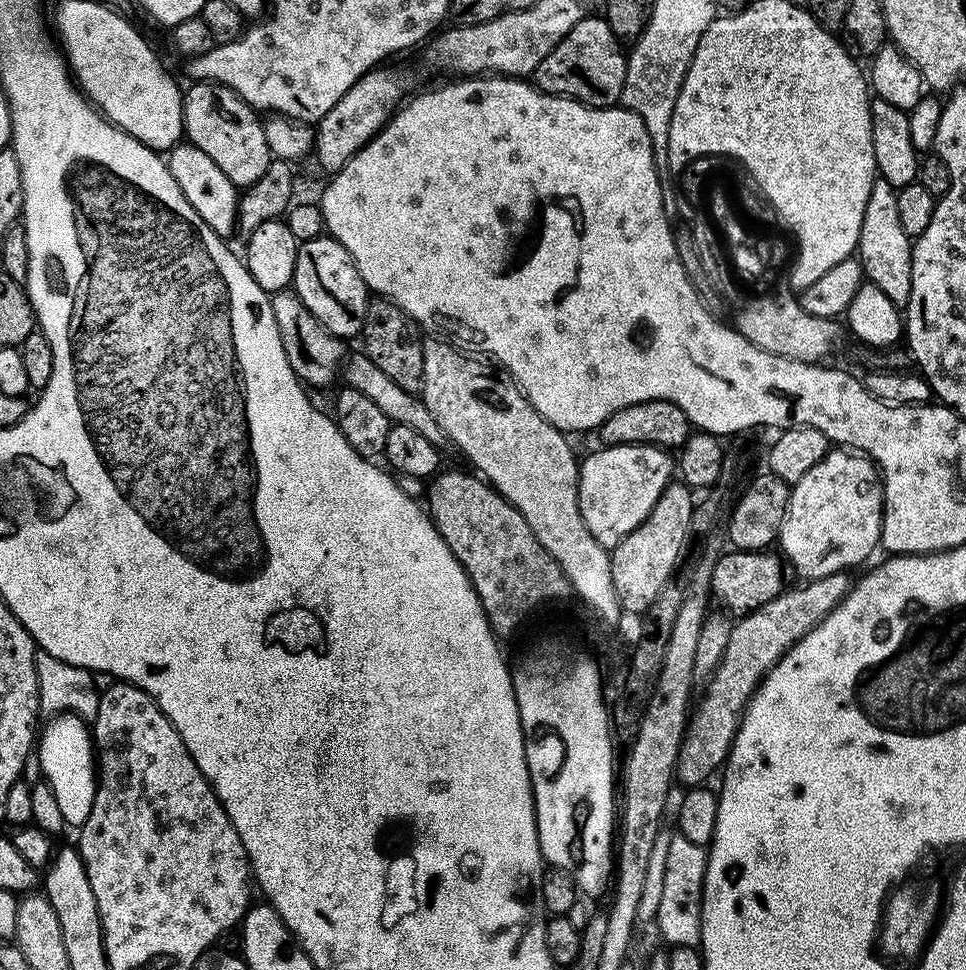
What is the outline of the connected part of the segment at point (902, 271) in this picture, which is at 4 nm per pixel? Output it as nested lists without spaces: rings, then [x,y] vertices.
[[[878,178],[872,183],[870,198],[866,198],[856,252],[867,283],[878,286],[878,290],[882,290],[882,294],[886,294],[886,298],[890,298],[890,302],[894,302],[902,310],[910,302],[913,243],[913,237],[902,230],[902,222],[898,218],[898,190],[890,186],[890,182]]]

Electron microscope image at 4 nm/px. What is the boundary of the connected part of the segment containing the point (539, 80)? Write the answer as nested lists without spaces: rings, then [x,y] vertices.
[[[588,14],[572,27],[558,46],[554,46],[554,50],[550,50],[550,54],[546,54],[546,58],[542,58],[542,62],[538,62],[534,83],[540,91],[551,92],[554,96],[566,96],[591,108],[611,108],[620,104],[627,69],[625,49],[605,17]]]

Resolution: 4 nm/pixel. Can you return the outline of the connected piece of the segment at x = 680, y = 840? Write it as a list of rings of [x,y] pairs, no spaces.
[[[672,835],[667,849],[663,893],[659,900],[654,928],[672,948],[699,949],[702,934],[702,894],[708,869],[708,848],[690,842],[685,836]]]

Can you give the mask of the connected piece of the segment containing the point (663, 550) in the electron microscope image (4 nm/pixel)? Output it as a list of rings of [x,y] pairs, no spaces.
[[[673,482],[662,490],[662,498],[654,502],[654,510],[618,546],[611,549],[610,574],[614,574],[614,590],[618,590],[620,607],[625,613],[643,614],[658,598],[662,586],[677,571],[680,556],[690,543],[690,514],[694,507],[693,489],[683,482]]]

